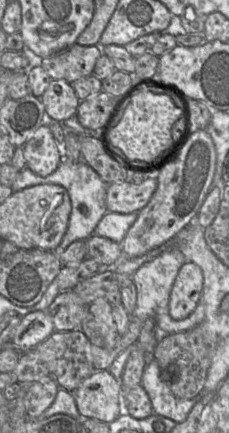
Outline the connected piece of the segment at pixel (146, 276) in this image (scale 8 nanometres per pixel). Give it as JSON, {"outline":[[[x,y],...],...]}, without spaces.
{"outline":[[[168,248],[152,261],[143,264],[131,276],[136,286],[136,307],[131,317],[145,321],[148,318],[155,320],[157,329],[161,334],[184,332],[197,327],[205,319],[205,305],[202,295],[194,311],[183,320],[174,320],[169,314],[169,299],[172,286],[181,266],[185,263],[184,255],[177,248]]]}

